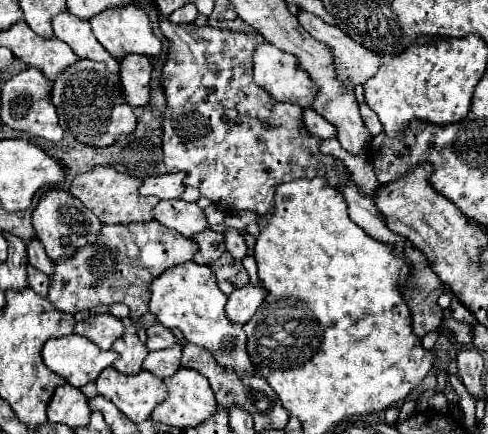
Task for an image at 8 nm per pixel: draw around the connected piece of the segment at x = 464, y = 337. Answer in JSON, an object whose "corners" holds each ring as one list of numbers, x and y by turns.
{"corners":[[448,317,448,319,442,321,442,325,444,325,446,329,452,329,452,331,454,331,454,341,456,341,458,345,464,345,464,347,470,347,470,345,472,345,472,331,468,331,466,323,460,323,460,321,456,321,454,317]]}

